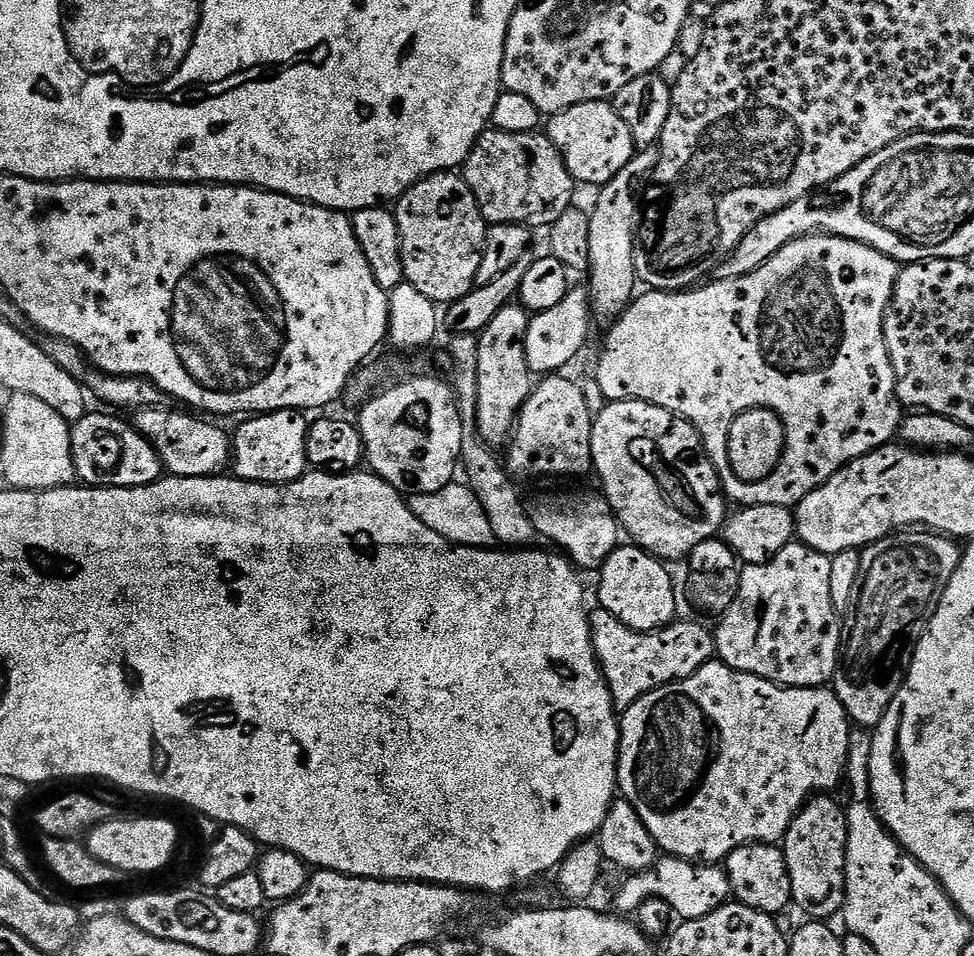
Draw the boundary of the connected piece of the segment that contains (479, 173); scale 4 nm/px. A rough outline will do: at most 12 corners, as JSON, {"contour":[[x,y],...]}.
{"contour":[[485,130],[462,175],[489,225],[544,230],[574,204],[539,131]]}

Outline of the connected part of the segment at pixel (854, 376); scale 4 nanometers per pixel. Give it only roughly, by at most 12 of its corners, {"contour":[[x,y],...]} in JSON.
{"contour":[[813,234],[733,280],[645,291],[596,384],[689,420],[740,506],[795,509],[897,439],[901,265]]}

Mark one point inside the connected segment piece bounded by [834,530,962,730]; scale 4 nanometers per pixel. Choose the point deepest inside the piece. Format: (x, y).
(900, 578)

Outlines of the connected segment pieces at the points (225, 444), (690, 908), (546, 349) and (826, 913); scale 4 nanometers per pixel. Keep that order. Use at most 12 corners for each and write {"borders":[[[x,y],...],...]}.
{"borders":[[[135,409],[167,475],[227,473],[231,435],[188,410]],[[661,855],[629,875],[615,911],[670,902],[681,921],[729,903],[730,878],[715,864]],[[587,287],[528,321],[534,374],[556,374],[592,332]],[[811,797],[782,841],[793,903],[830,920],[845,902],[848,817]]]}

